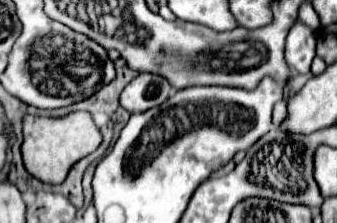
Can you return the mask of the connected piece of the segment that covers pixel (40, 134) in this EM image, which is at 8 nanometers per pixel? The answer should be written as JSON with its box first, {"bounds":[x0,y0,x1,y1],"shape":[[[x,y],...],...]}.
{"bounds":[22,111,102,185],"shape":[[[74,111],[66,117],[26,115],[24,119],[24,143],[22,143],[24,165],[28,173],[40,179],[42,183],[50,183],[50,185],[62,183],[68,177],[74,163],[94,153],[100,143],[102,143],[102,133],[96,127],[92,115],[86,111]]]}

